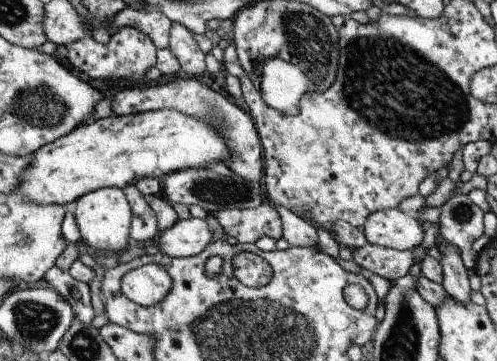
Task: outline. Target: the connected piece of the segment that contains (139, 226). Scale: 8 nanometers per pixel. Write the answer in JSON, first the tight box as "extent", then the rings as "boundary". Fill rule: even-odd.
{"extent":[122,184,159,245],"boundary":[[[129,184],[122,188],[132,209],[130,225],[130,239],[132,244],[145,245],[149,240],[156,241],[159,237],[155,212],[145,196],[137,189],[136,184]]]}

